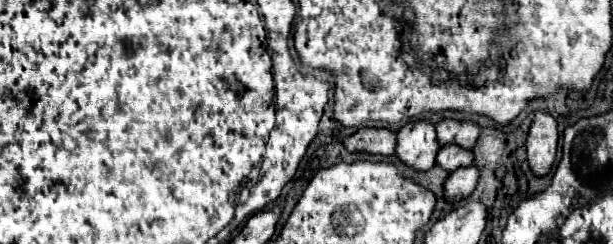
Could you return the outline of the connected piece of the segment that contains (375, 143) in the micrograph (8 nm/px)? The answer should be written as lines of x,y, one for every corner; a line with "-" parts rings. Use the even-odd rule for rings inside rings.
365,127
365,129
359,129
357,133
353,133
351,137
347,137
343,143
351,153
367,151
367,153
391,155
391,153
395,153
395,147
397,147
397,133
391,129

